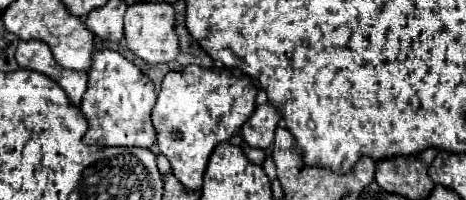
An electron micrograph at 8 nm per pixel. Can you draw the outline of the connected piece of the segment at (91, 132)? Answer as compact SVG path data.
M96 51L92 55L92 69L88 71L88 89L80 103L80 109L88 119L84 143L98 147L152 149L156 141L156 131L150 121L154 103L156 91L148 75L144 75L134 63L124 59L118 51Z

